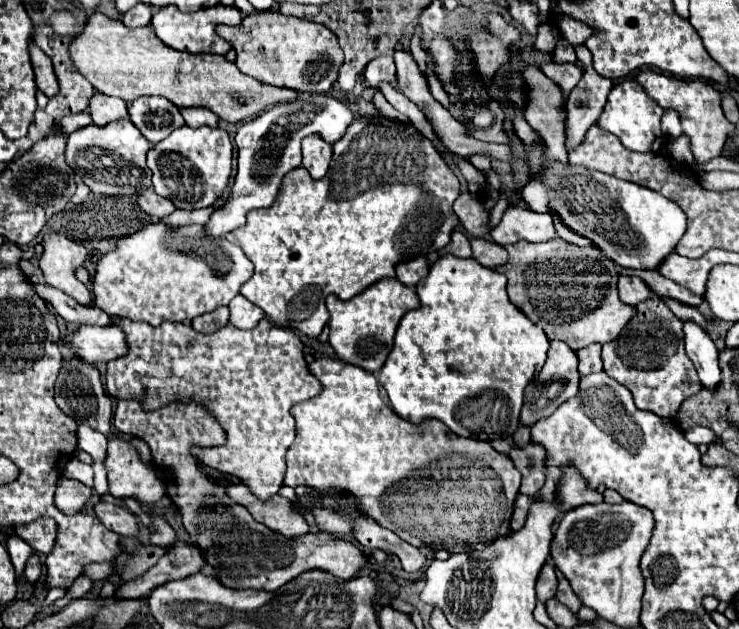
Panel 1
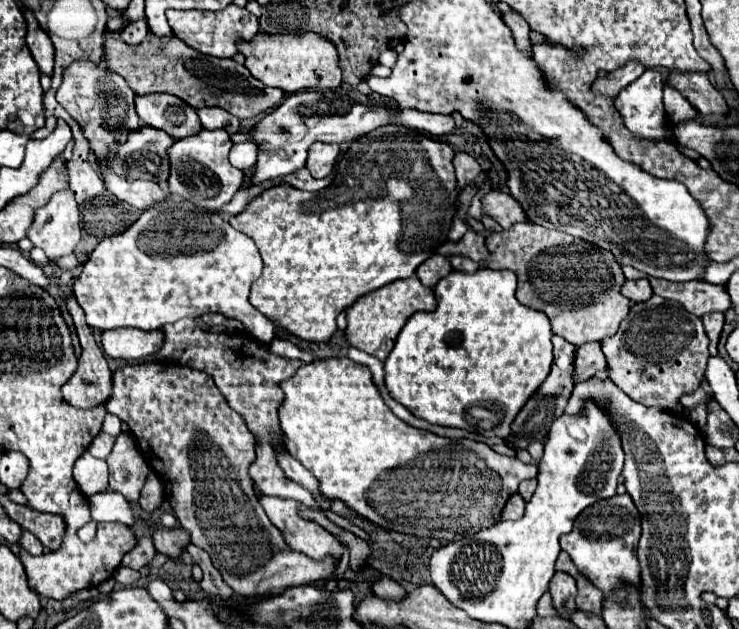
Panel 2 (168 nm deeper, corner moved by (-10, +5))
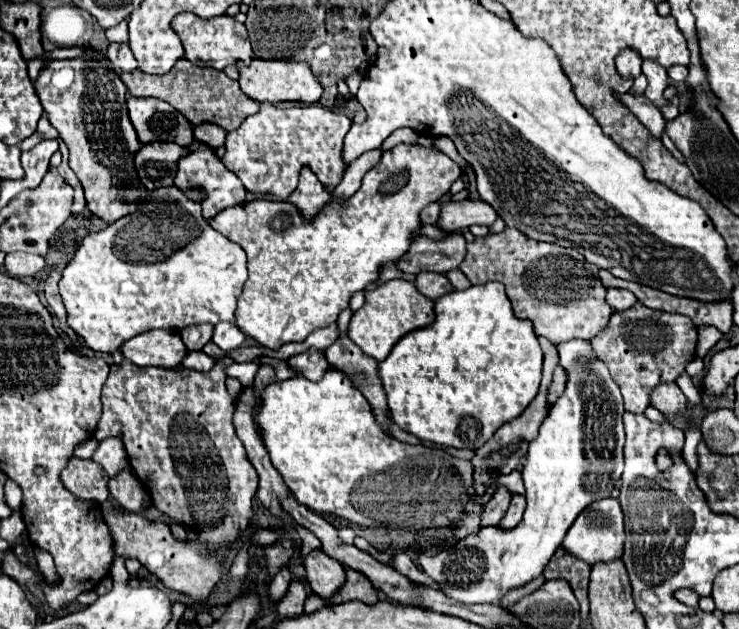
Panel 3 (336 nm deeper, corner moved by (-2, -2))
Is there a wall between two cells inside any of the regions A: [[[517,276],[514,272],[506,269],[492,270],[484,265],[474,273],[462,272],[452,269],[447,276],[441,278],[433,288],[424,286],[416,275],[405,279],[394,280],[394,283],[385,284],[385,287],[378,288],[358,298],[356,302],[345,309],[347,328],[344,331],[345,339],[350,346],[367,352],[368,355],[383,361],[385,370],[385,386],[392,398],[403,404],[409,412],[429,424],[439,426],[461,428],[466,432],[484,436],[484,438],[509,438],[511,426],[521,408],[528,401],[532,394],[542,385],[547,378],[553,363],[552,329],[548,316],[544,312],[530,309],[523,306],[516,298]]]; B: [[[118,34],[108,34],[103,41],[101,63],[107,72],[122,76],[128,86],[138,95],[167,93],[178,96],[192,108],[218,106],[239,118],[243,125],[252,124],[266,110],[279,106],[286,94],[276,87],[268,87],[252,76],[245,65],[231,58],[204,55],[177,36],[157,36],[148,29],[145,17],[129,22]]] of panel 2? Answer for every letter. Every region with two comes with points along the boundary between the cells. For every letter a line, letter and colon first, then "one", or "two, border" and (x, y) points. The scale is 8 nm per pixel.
A: two, border (433, 288), (436, 303), (434, 309), (415, 312), (405, 322), (385, 361)
B: two, border (149, 31), (141, 41), (133, 44), (128, 43), (119, 36)

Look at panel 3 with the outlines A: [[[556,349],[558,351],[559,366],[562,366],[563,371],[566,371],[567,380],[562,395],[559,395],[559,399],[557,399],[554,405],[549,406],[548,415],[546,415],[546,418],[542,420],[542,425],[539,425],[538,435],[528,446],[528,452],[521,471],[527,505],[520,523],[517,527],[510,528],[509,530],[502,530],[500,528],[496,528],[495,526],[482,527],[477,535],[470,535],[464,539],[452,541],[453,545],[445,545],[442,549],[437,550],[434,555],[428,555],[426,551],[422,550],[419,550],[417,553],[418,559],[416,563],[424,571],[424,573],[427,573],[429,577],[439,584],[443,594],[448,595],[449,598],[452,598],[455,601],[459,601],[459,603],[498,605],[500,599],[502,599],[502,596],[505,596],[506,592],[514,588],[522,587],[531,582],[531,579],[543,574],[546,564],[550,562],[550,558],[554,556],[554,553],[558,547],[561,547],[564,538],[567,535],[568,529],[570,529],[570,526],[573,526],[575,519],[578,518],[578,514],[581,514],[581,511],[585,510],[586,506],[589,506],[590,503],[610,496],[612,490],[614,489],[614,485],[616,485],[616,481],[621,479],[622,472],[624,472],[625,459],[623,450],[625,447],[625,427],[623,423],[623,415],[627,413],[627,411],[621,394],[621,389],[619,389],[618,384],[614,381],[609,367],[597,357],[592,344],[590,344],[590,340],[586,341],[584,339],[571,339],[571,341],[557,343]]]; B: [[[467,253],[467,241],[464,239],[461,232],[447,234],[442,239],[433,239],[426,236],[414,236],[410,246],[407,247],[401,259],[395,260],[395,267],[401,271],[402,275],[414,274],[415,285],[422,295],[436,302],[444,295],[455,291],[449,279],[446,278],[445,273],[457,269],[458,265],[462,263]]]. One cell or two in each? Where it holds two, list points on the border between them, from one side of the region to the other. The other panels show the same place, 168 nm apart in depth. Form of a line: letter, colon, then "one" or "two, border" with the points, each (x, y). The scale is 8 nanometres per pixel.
A: one
B: two, border (444, 274), (435, 271), (422, 271), (415, 276)

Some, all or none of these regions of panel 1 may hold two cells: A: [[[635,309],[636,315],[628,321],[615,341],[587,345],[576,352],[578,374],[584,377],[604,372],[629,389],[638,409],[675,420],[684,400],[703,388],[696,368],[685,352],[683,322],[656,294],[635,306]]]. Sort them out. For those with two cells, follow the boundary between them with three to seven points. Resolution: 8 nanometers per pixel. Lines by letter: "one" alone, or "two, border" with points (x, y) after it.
A: two, border (602, 344), (600, 358), (603, 371)

